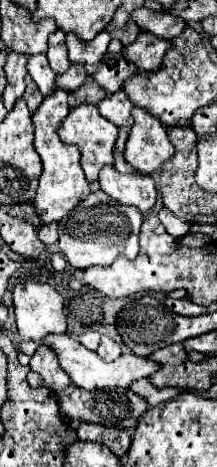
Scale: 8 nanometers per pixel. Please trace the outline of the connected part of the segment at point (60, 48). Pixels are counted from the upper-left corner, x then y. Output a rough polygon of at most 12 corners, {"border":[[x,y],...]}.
{"border":[[62,30],[48,38],[48,62],[56,74],[68,70]]}

